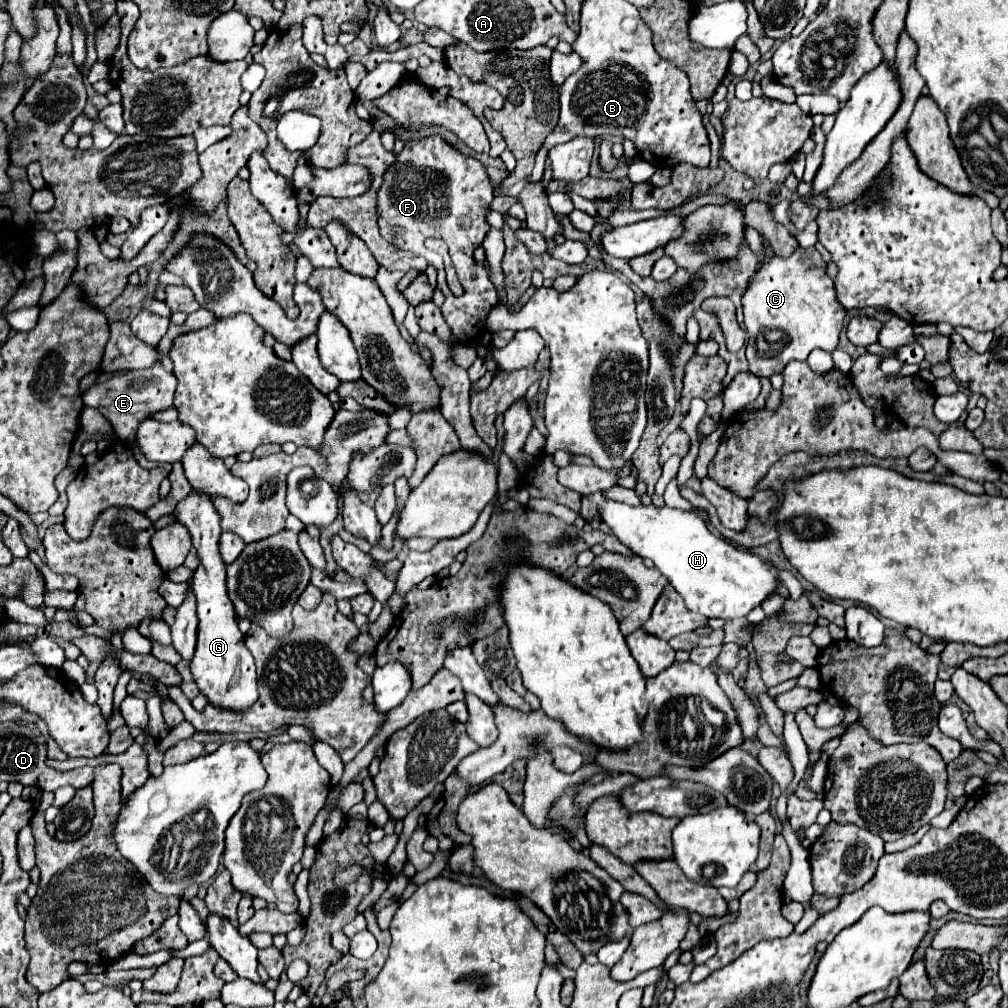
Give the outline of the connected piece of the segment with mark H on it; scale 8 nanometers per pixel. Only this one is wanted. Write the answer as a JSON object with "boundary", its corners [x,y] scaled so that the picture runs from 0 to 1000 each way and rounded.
{"boundary":[[[601,497],[595,501],[595,509],[599,519],[607,525],[607,531],[611,531],[631,551],[649,557],[655,568],[679,592],[683,604],[702,614],[740,612],[770,586],[770,564],[760,563],[754,553],[706,531],[700,519],[685,507],[661,501],[653,505],[649,501],[627,503],[615,497]]]}

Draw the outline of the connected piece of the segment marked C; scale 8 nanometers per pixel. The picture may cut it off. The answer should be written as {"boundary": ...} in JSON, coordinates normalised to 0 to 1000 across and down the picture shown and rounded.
{"boundary":[[[792,245],[782,257],[768,255],[762,261],[758,261],[754,269],[746,275],[736,295],[736,303],[738,303],[738,320],[742,328],[740,356],[744,360],[744,368],[752,374],[754,372],[766,374],[770,370],[776,370],[784,358],[800,358],[802,350],[810,344],[825,350],[831,342],[831,332],[835,328],[835,320],[839,314],[839,307],[829,299],[827,279],[819,271],[819,259],[808,245],[806,247]]]}

